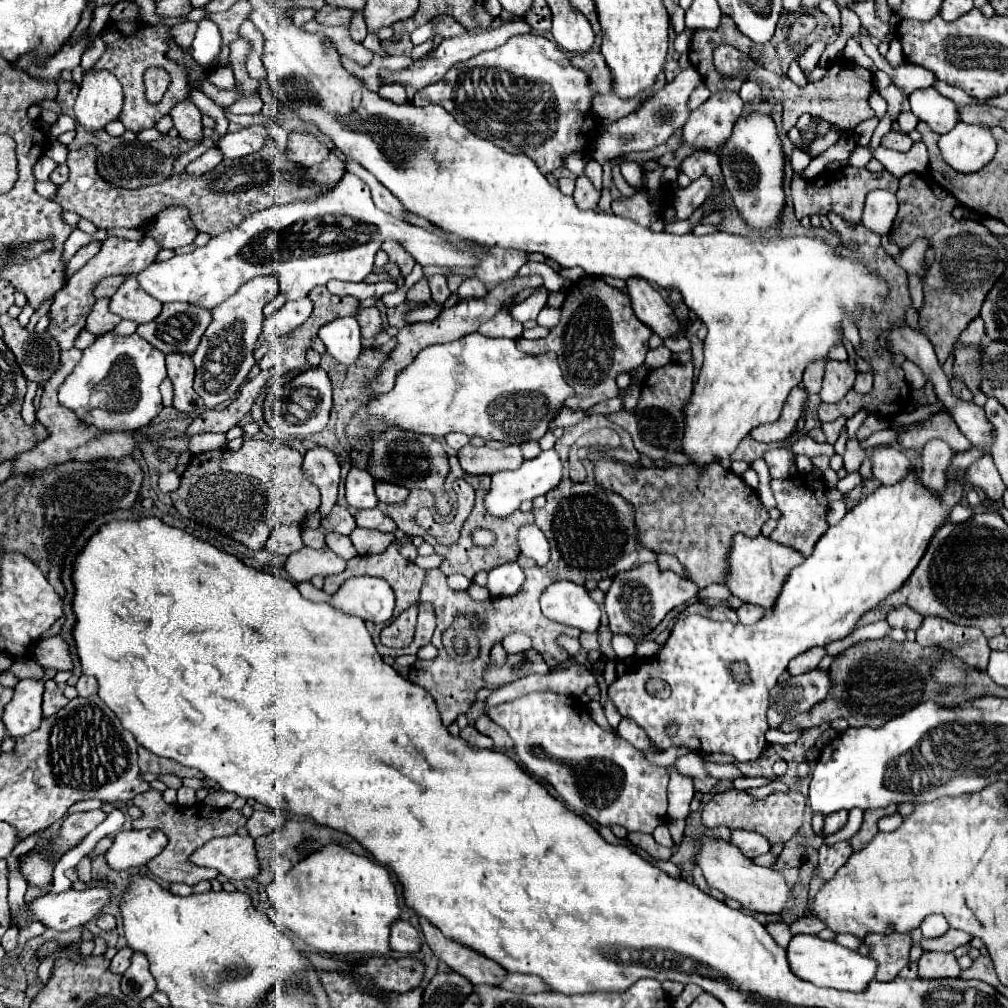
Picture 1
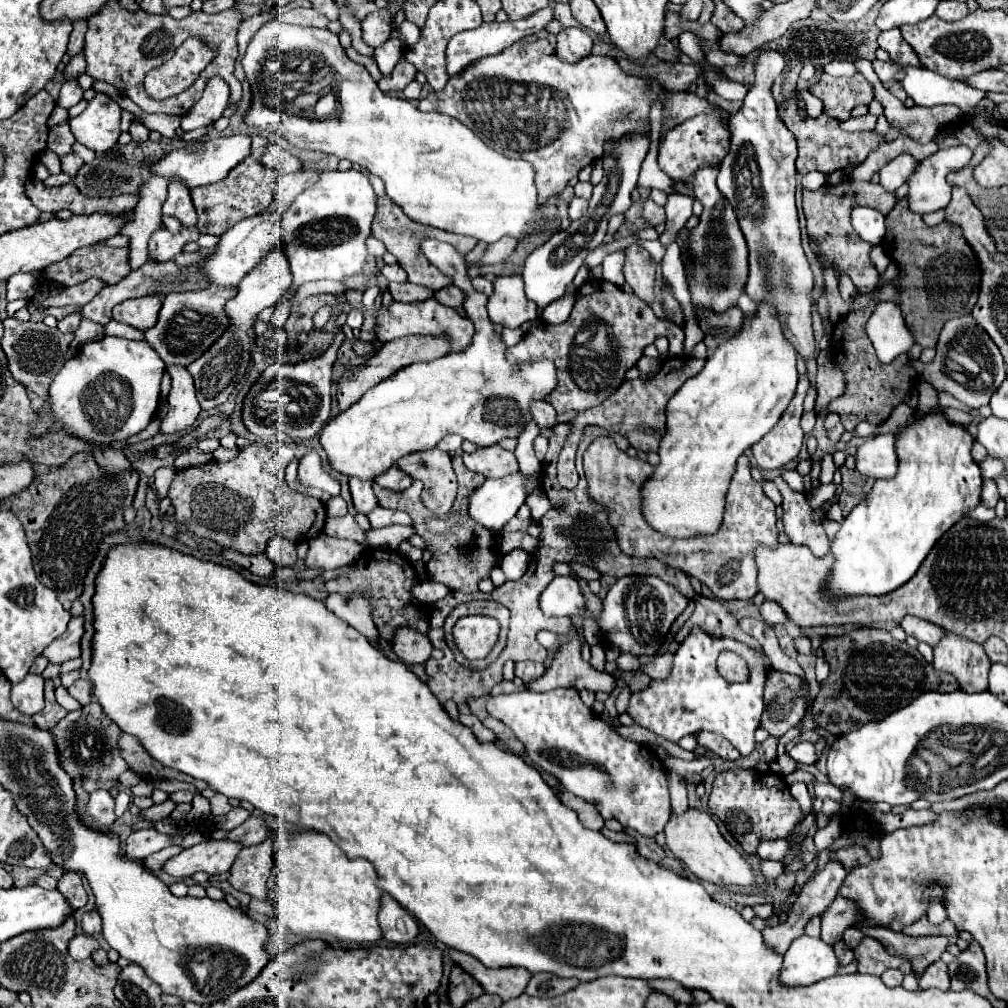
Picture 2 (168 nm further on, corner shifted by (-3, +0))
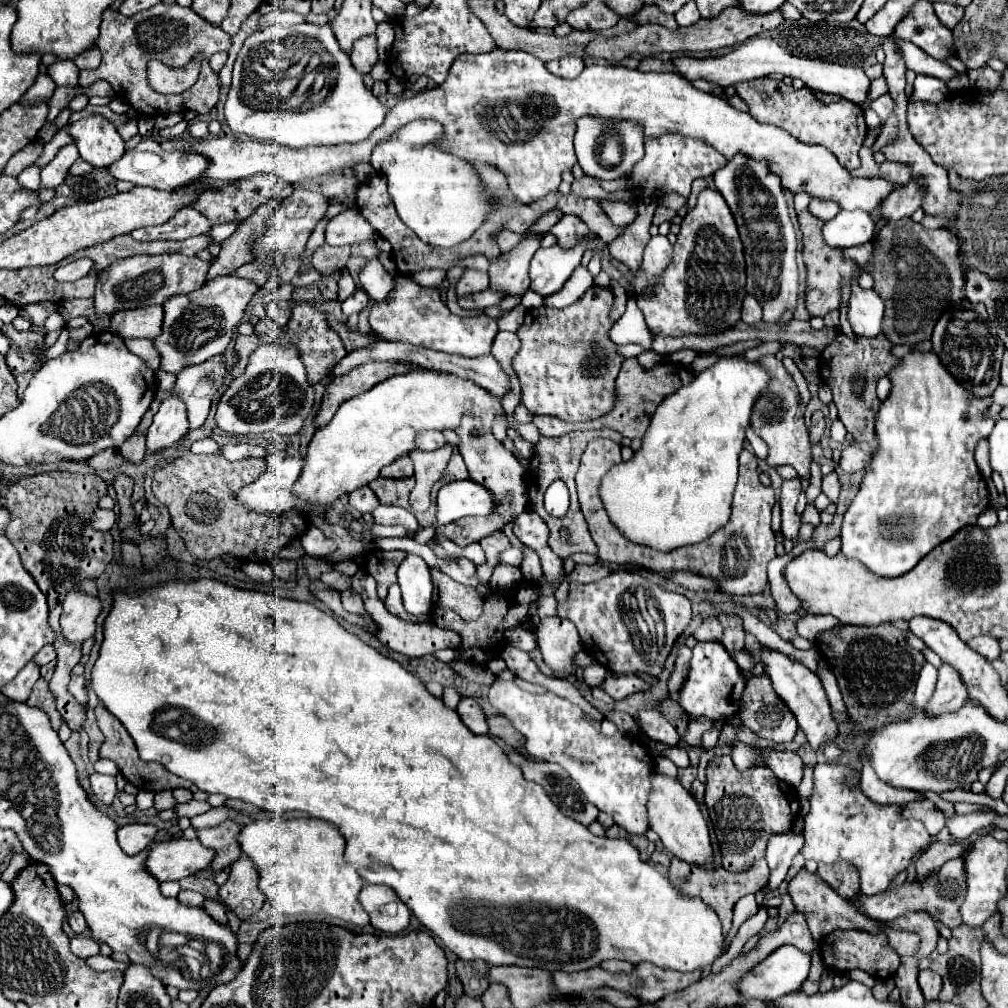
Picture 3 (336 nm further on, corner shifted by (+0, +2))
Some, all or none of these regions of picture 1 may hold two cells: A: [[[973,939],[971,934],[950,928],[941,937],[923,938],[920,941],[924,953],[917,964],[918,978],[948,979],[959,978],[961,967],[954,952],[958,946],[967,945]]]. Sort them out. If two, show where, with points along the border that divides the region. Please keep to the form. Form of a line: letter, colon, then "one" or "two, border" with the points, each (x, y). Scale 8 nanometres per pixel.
A: two, border (924, 952), (934, 950), (952, 952)

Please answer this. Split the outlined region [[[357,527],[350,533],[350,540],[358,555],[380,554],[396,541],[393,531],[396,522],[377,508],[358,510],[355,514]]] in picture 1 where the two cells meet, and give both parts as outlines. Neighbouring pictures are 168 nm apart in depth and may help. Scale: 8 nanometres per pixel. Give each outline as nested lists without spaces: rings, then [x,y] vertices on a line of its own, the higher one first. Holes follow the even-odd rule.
[[[377,508],[358,510],[355,515],[355,522],[358,527],[375,529],[383,533],[393,532],[397,528],[396,522],[382,514]]]
[[[358,526],[349,536],[356,548],[356,552],[360,556],[380,554],[396,541],[392,532],[383,533],[375,529],[366,529]]]

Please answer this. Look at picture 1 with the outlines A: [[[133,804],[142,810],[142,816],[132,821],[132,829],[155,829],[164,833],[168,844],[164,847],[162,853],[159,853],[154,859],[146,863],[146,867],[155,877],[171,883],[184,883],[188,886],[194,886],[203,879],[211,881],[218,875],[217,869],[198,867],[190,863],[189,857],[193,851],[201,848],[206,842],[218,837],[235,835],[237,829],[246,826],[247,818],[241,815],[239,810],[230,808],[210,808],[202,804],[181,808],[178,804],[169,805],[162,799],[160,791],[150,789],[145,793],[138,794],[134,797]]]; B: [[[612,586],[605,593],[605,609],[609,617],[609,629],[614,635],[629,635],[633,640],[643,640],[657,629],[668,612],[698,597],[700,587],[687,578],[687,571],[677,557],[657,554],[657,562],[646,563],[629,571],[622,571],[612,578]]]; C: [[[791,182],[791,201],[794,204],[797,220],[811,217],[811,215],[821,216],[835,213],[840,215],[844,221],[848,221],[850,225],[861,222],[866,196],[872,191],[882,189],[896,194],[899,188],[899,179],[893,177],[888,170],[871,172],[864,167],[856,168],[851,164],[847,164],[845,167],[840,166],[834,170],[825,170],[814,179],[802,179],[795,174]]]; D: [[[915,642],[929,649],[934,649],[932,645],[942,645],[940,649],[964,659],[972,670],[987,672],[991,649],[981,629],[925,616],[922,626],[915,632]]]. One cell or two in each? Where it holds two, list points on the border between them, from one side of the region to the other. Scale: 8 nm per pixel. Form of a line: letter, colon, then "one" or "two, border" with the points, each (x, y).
A: one
B: two, border (657, 562), (660, 567), (673, 570), (686, 578)
C: one
D: one

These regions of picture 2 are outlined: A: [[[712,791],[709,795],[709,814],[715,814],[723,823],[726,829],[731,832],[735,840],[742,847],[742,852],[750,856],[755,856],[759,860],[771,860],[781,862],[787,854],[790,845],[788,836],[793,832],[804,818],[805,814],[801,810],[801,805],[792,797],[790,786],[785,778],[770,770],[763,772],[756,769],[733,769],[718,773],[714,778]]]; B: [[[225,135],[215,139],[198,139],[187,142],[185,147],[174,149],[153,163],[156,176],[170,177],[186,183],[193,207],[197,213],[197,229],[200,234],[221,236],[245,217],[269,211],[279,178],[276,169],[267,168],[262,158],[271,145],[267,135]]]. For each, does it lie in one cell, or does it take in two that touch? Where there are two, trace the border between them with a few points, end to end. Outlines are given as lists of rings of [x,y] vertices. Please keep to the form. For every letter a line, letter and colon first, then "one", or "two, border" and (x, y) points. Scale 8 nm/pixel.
A: two, border (785, 839), (769, 838), (762, 840), (756, 846), (755, 855)
B: two, border (251, 151), (223, 178), (210, 184), (200, 184), (189, 191)

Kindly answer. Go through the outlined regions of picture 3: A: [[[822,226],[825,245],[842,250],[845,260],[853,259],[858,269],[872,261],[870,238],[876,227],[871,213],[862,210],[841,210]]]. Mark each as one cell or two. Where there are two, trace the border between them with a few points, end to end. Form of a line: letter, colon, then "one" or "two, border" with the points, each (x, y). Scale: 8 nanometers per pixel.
A: two, border (869, 241), (863, 244), (846, 246), (841, 249)

